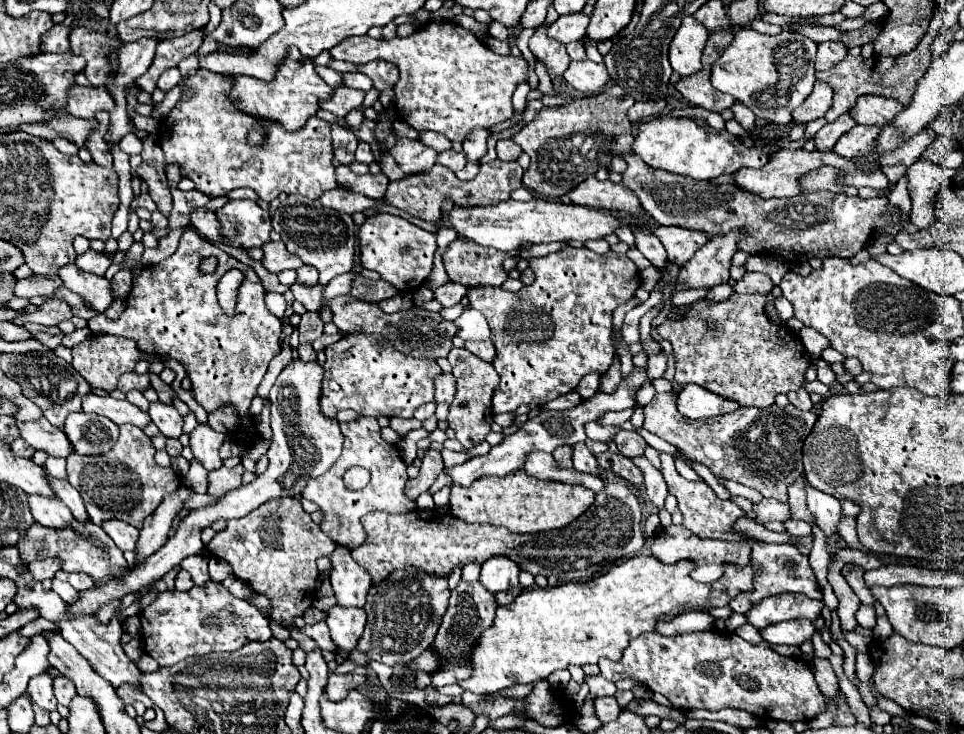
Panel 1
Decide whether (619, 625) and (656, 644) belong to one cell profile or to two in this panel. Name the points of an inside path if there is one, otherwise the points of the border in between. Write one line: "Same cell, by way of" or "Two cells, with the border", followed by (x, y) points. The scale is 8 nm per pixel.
Two cells, with the border (598, 664), (603, 658), (610, 661), (619, 661), (631, 640), (643, 636), (647, 632), (655, 632)

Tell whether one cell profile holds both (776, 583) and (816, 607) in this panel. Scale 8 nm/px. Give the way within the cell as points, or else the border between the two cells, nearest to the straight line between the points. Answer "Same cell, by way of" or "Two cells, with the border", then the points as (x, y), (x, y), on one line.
Two cells, with the border (745, 614), (746, 611), (755, 607), (762, 599), (781, 595), (782, 593), (803, 593), (808, 597), (822, 600)

